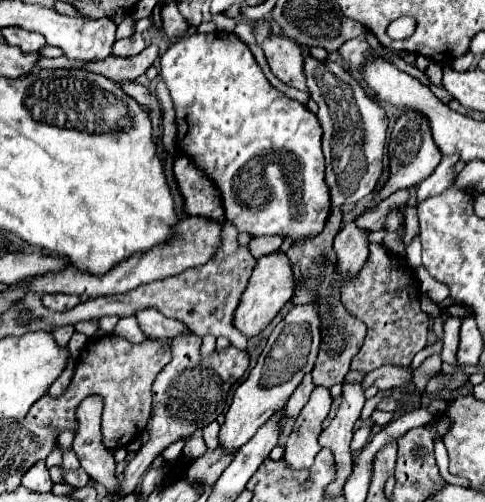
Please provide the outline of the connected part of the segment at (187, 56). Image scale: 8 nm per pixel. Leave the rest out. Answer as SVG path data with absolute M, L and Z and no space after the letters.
M195 32L191 36L185 36L177 44L169 46L169 50L161 56L159 68L161 68L159 76L167 84L167 90L171 94L173 108L175 108L177 146L187 158L191 158L195 162L195 166L203 174L207 174L215 182L215 186L221 194L221 200L223 200L227 222L231 222L239 232L247 232L249 236L281 236L281 238L291 238L293 244L301 244L301 242L307 242L307 240L319 236L329 218L331 200L329 200L329 186L325 182L325 158L323 158L323 150L321 150L321 126L319 126L317 116L313 112L309 112L303 104L299 104L297 100L291 100L277 88L273 88L269 84L269 80L263 76L251 50L235 34L219 34L219 32L199 34L199 32Z

